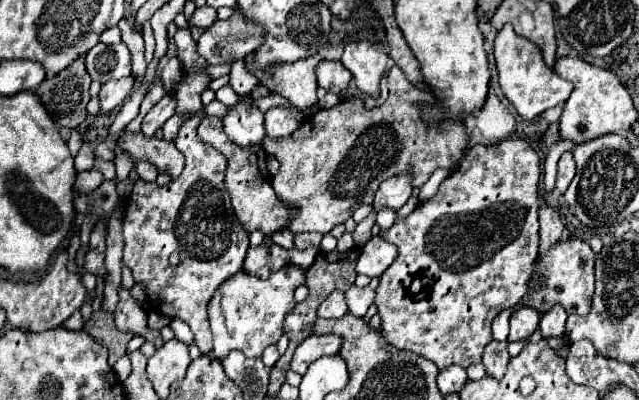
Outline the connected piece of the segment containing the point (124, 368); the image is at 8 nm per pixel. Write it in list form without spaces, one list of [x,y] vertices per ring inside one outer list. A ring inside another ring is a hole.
[[[123,355],[115,365],[113,365],[113,371],[117,373],[117,377],[123,381],[123,379],[127,379],[127,375],[131,373],[131,361],[129,361],[129,357],[127,355]]]

